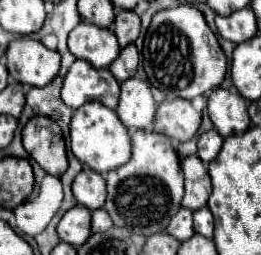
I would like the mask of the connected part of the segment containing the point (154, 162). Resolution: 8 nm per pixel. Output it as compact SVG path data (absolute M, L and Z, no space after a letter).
M154 131L132 133L130 161L110 171L106 175L106 183L108 199L104 203L104 209L110 213L114 225L124 229L124 233L138 233L144 237L166 231L166 225L180 209L180 201L184 195L184 177L172 141L170 137Z

